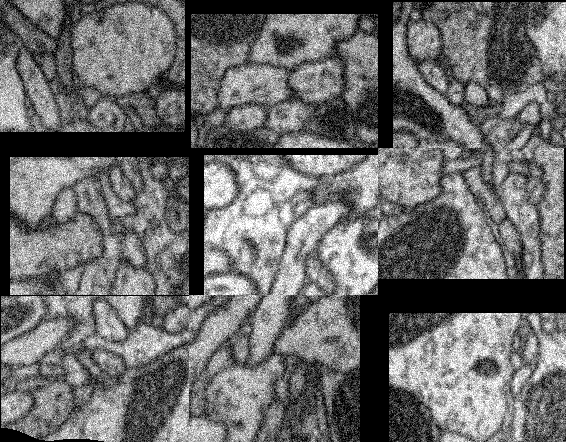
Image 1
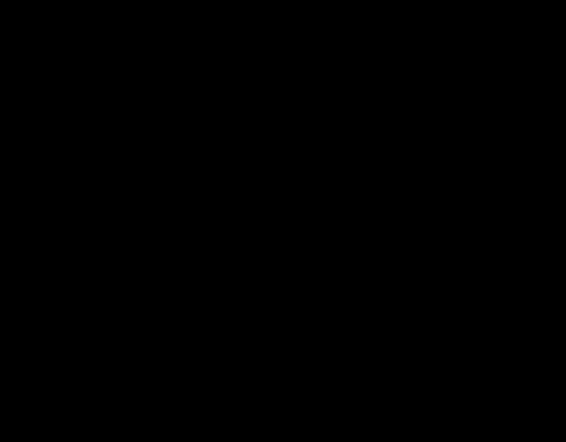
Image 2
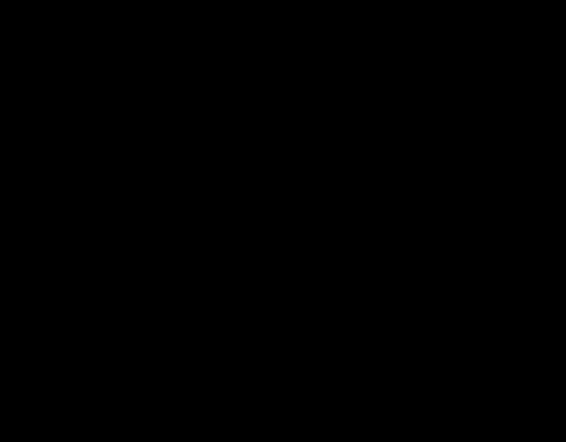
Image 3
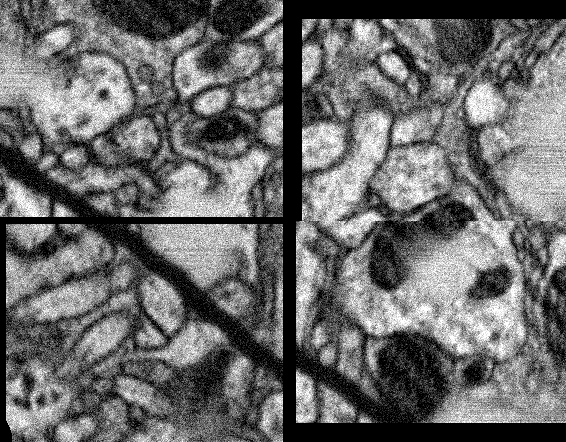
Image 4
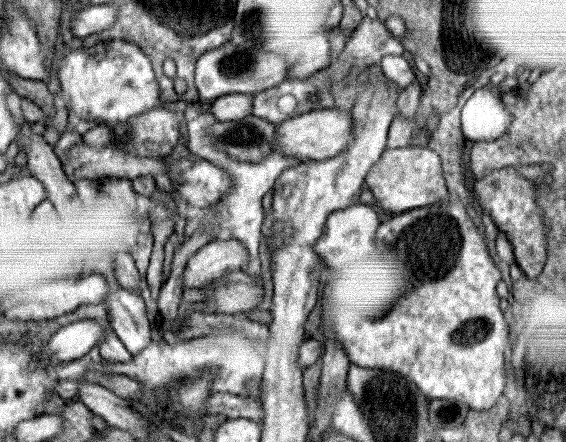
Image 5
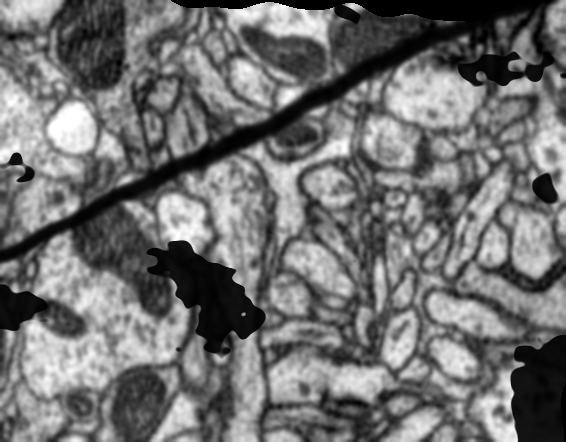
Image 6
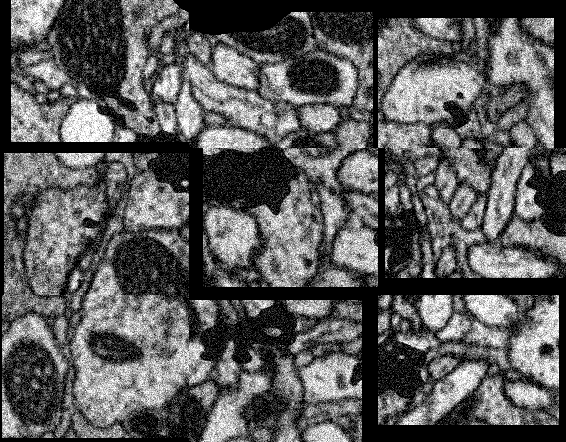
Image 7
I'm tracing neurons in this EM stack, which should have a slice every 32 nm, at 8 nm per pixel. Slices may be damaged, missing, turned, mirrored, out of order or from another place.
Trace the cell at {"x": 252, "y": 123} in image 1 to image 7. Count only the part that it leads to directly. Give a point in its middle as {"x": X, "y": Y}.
{"x": 324, "y": 118}

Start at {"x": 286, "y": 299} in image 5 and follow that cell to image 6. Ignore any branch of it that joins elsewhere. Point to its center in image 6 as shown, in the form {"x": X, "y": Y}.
{"x": 232, "y": 187}

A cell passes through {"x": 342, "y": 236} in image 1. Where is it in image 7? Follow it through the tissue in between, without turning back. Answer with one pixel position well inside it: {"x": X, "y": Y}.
{"x": 233, "y": 237}

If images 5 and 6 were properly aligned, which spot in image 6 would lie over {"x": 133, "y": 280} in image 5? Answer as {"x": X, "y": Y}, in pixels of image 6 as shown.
{"x": 401, "y": 293}

